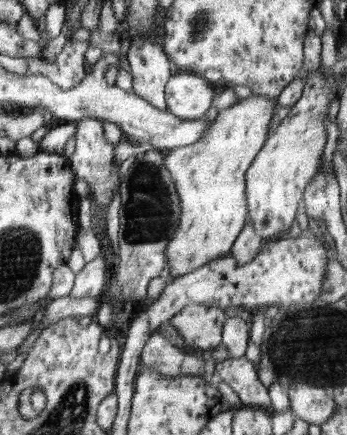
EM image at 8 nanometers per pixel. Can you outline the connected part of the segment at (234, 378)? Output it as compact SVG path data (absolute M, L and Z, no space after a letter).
M248 339L245 356L217 362L215 369L219 372L223 384L234 390L244 406L269 410L268 391L258 377L259 361L260 349Z

